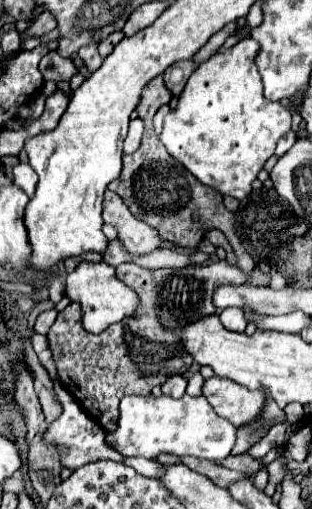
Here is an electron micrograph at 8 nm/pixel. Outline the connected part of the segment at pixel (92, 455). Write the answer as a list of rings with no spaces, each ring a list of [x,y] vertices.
[[[55,383],[55,393],[57,393],[57,399],[61,401],[63,405],[63,413],[59,419],[55,419],[47,431],[43,433],[43,443],[45,445],[53,445],[57,451],[65,449],[61,457],[61,465],[75,471],[79,467],[83,467],[85,463],[91,463],[91,461],[99,461],[99,459],[115,459],[115,461],[121,461],[121,453],[103,445],[105,443],[105,431],[101,429],[101,425],[95,425],[95,421],[91,421],[91,417],[87,417],[87,413],[83,413],[81,405],[71,397],[71,393],[67,393],[67,389],[63,389],[61,383]]]

